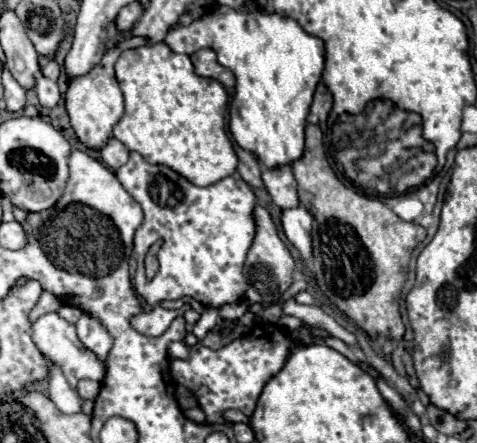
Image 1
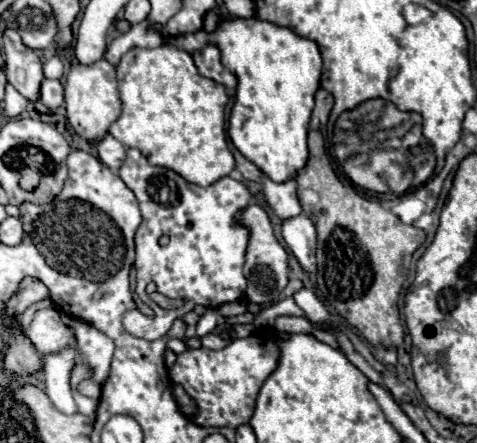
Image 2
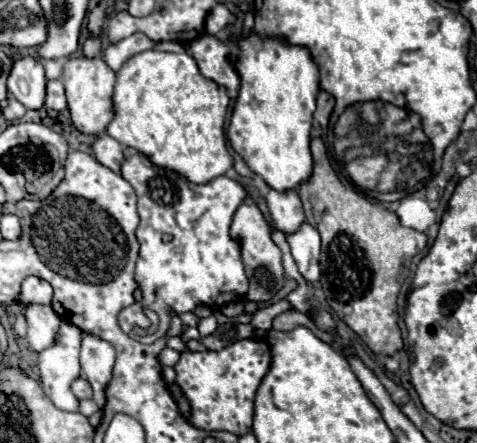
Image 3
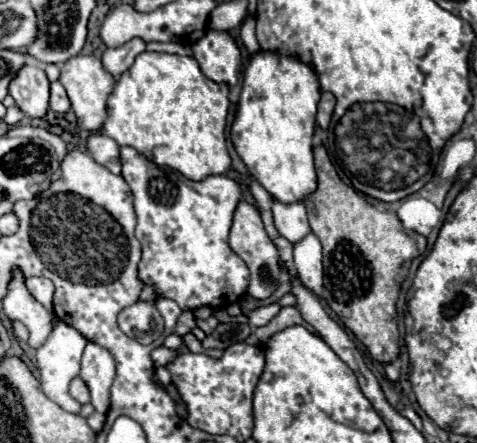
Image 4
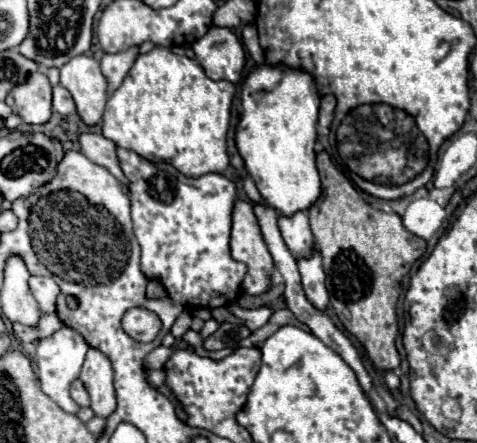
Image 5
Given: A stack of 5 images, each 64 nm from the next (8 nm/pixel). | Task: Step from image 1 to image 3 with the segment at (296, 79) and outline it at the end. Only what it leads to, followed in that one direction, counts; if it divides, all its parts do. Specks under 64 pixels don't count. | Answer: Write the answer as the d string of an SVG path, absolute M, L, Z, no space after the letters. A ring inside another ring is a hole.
M250 34L238 46L240 94L228 126L228 140L248 168L262 176L270 188L288 192L288 188L298 188L312 176L310 130L320 92L318 66L306 48L290 46L284 40L262 40Z

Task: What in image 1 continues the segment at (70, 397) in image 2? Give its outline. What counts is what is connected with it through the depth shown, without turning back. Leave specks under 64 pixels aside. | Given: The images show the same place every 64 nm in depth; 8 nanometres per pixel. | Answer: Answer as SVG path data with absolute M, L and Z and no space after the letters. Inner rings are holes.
M52 364L48 372L48 396L64 414L76 414L82 406L82 398L68 386L64 372L58 364Z

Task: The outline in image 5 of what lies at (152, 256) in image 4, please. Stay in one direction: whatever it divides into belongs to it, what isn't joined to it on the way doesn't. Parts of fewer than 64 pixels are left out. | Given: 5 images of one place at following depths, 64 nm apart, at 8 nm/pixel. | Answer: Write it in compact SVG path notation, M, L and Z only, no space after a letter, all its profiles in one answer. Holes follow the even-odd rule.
M118 148L116 150L120 168L130 180L130 200L132 200L132 222L134 236L140 244L140 268L150 278L160 282L168 296L180 302L186 308L216 308L230 306L238 294L240 284L246 274L246 266L236 262L230 256L230 214L236 200L236 186L222 174L204 174L198 178L186 178L172 166L156 166L140 158L132 150Z

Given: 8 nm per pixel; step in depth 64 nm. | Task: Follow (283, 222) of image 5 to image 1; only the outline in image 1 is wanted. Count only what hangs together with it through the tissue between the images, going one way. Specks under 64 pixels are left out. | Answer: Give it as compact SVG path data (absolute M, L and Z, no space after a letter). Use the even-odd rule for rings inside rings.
M282 166L276 170L262 170L264 186L272 198L272 202L284 210L284 208L298 208L298 196L296 196L296 180L290 166Z

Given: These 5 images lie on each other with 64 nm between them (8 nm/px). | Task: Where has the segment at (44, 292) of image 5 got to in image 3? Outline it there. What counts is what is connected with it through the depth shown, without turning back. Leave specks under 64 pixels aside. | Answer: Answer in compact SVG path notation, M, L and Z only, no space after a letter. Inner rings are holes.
M28 276L22 282L20 298L24 302L36 302L36 304L50 304L52 302L52 286L46 280L40 280L36 276Z

